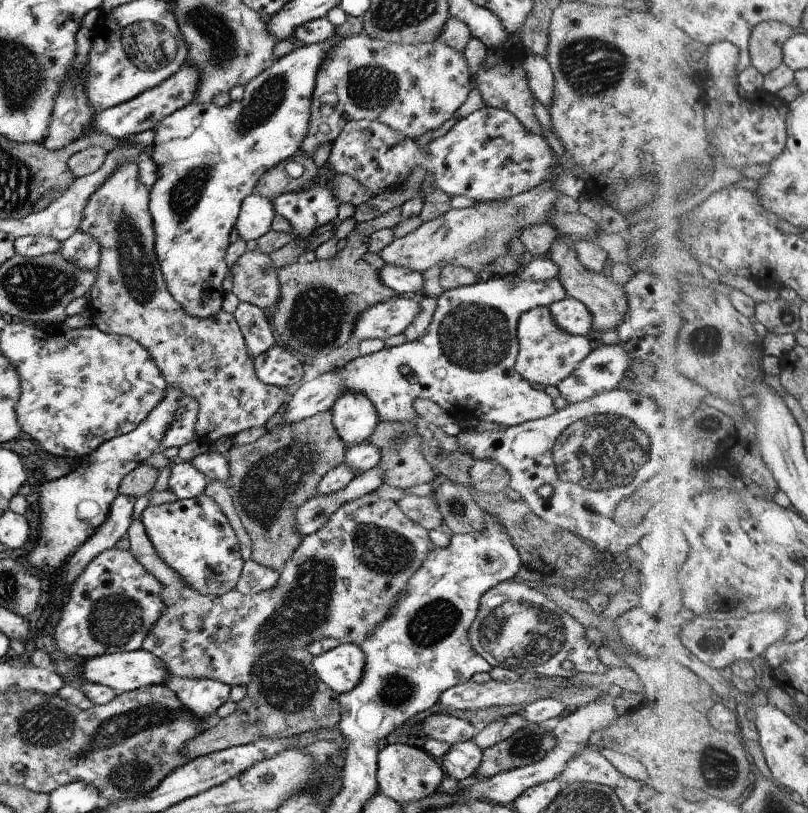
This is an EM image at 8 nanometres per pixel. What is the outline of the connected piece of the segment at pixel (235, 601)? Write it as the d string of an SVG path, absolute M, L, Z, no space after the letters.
M373 491L355 500L342 503L335 512L331 513L327 522L325 522L319 530L305 535L301 539L299 546L297 546L291 553L291 556L285 561L283 568L278 573L278 579L269 590L248 595L233 590L214 597L213 595L200 595L198 592L191 590L190 587L185 584L185 581L157 556L153 545L145 534L143 523L139 520L132 520L125 536L130 544L128 551L147 572L151 573L151 576L155 577L155 580L159 581L162 588L160 599L164 604L164 609L161 611L158 619L155 620L151 628L147 631L147 634L143 637L140 648L150 652L153 656L159 658L159 660L162 660L167 672L171 675L187 677L188 679L213 679L231 687L248 685L252 667L256 663L256 660L265 653L274 651L275 649L304 649L308 644L320 641L321 639L335 639L341 644L353 643L354 645L360 645L365 640L366 634L376 626L379 626L379 624L388 617L390 611L396 606L396 599L404 589L404 585L407 584L409 577L420 567L422 560L425 560L426 554L435 547L433 543L431 543L427 531L428 530L425 530L425 528L419 526L416 522L409 520L409 518L399 510L395 501L379 499L375 491Z

